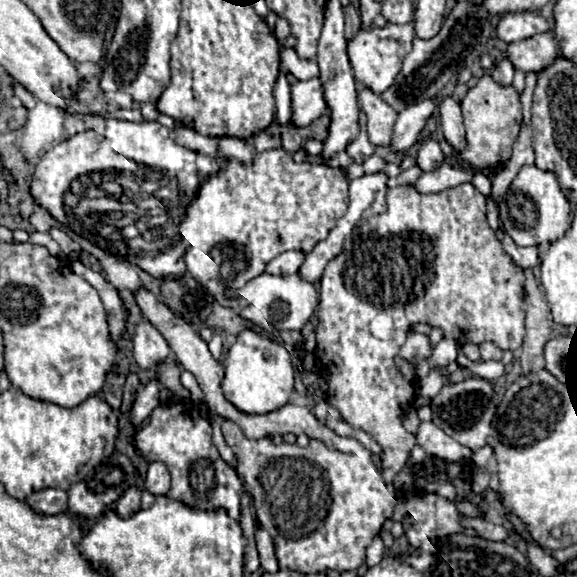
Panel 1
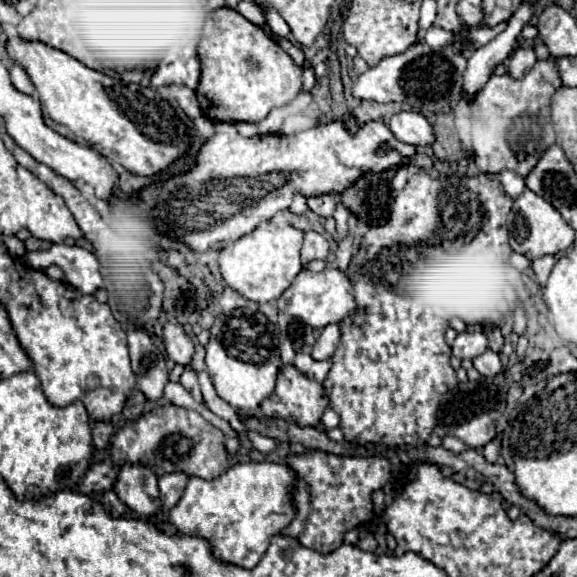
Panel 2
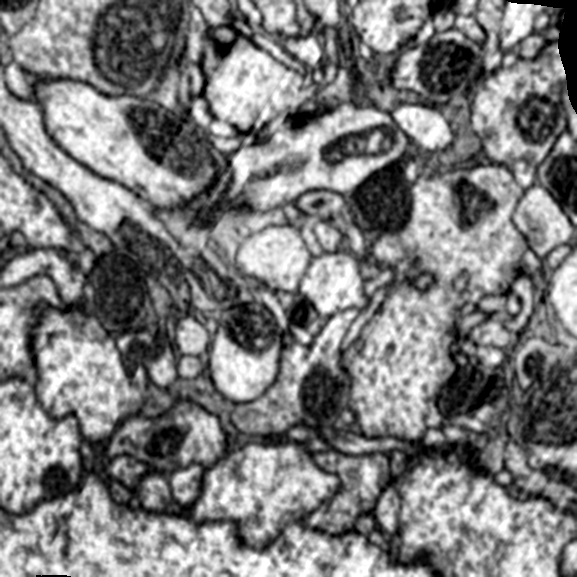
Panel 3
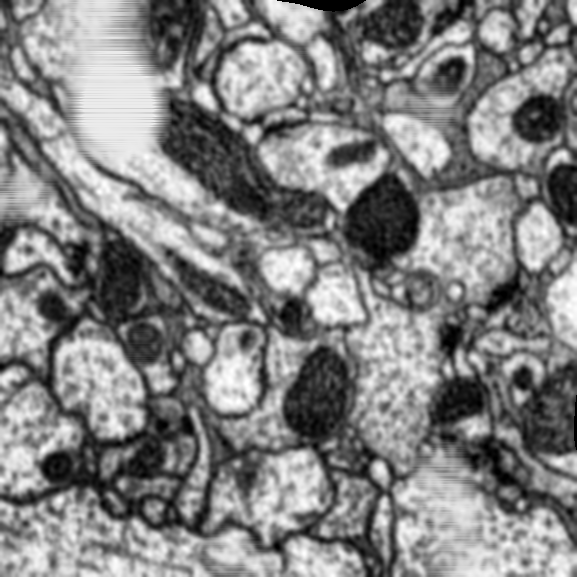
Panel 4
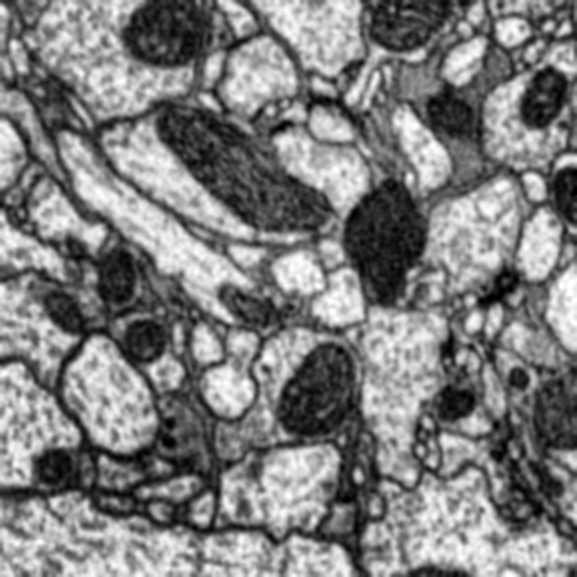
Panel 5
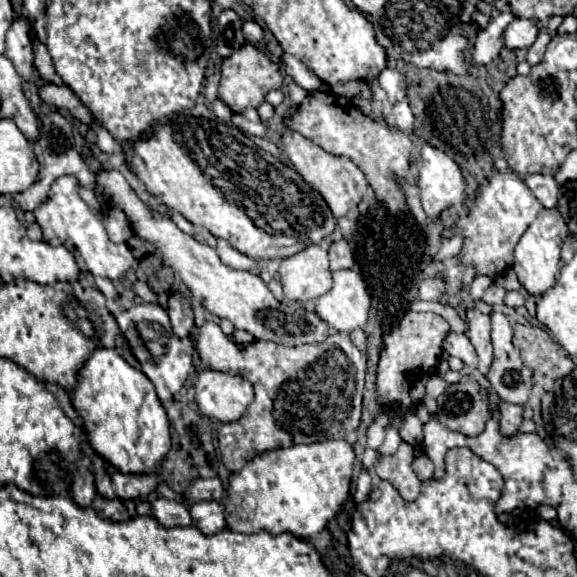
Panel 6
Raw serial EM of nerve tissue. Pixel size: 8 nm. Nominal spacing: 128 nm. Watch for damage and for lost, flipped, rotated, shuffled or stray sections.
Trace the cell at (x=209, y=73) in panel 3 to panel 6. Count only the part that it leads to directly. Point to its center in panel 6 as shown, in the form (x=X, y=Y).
(x=248, y=75)

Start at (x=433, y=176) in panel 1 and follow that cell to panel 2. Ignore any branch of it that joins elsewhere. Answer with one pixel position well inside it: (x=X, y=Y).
(x=512, y=124)

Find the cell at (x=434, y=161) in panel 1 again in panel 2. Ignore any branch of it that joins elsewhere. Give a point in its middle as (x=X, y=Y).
(x=227, y=194)

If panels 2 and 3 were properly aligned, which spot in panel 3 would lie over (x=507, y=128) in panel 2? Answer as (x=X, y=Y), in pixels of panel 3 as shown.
(x=513, y=118)

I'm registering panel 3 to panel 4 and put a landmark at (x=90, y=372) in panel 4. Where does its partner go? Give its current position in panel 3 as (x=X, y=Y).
(x=84, y=382)

